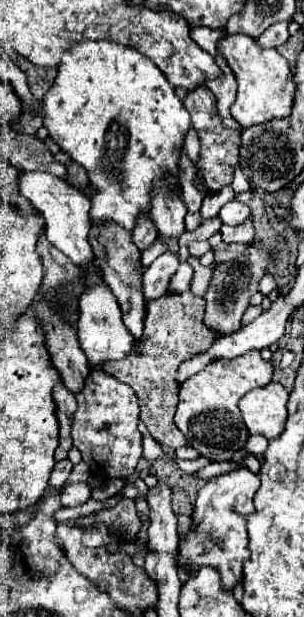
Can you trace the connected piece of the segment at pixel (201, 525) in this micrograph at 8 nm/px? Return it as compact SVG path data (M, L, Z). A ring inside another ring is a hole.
M247 467L223 473L203 489L199 489L195 507L191 513L193 527L189 533L179 535L177 565L189 575L195 575L201 567L213 567L221 575L223 591L231 591L241 579L241 565L249 559L247 551L247 527L245 517L253 513L253 495L259 487L259 475L251 473Z

